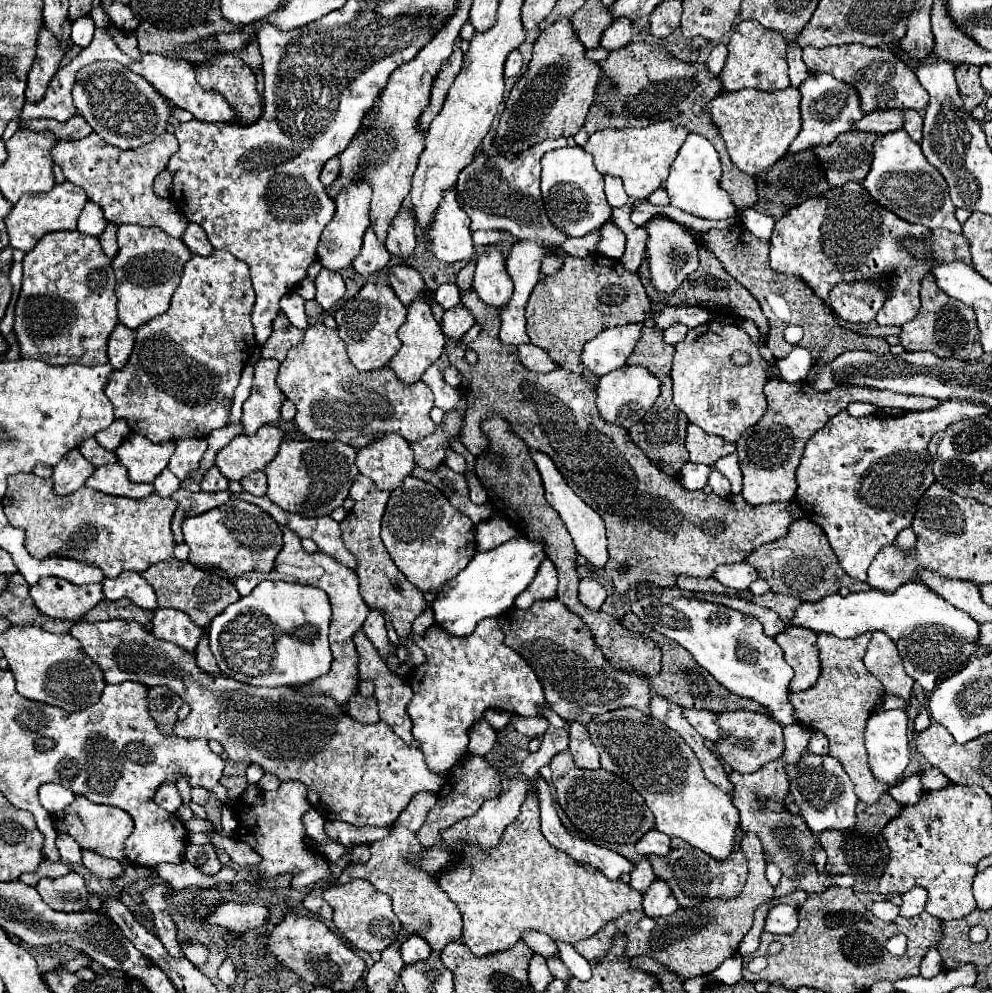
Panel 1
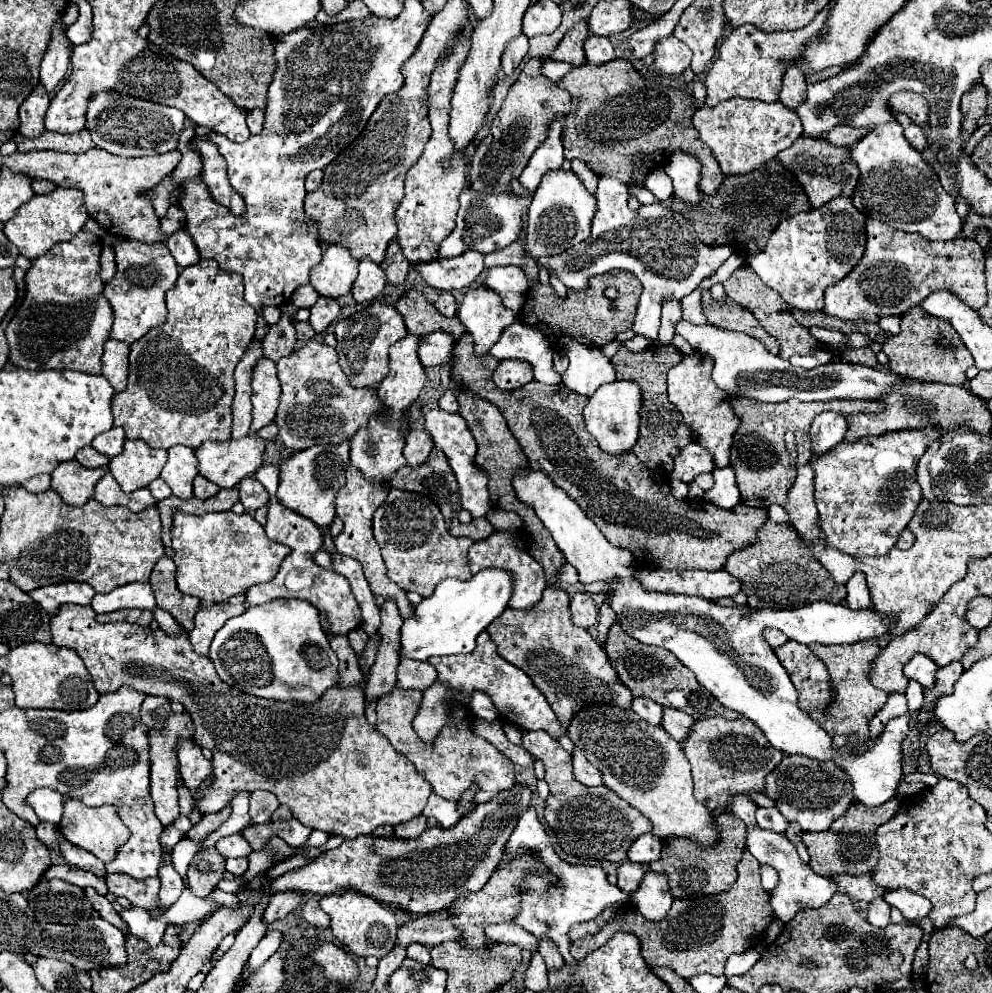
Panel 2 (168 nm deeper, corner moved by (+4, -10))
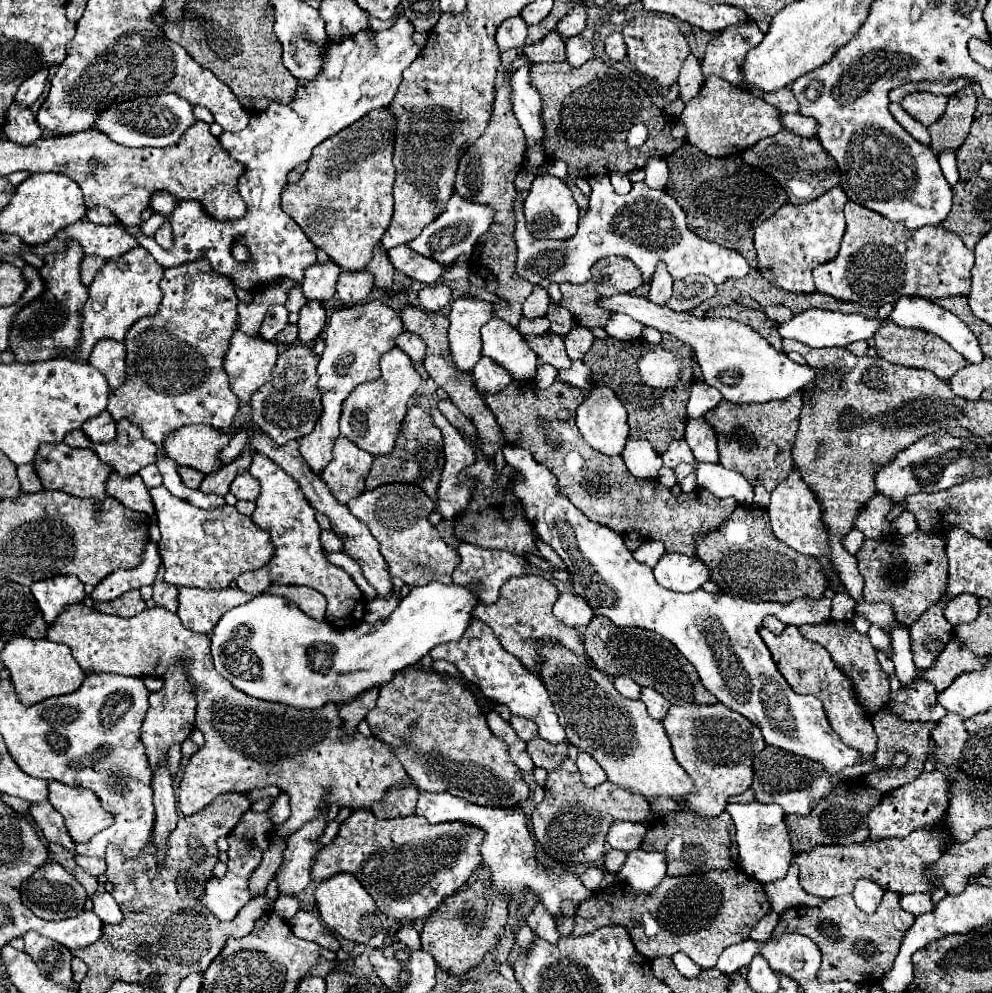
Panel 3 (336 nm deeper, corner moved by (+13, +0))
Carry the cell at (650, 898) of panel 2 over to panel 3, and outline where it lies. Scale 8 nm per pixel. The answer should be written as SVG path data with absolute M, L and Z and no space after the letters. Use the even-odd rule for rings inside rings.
M644 849L628 851L618 877L636 893L648 893L666 877L666 855Z

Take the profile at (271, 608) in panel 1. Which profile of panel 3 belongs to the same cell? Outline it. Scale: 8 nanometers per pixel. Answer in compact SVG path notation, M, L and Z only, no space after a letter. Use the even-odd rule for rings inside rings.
M428 583L422 587L412 587L388 619L376 621L372 625L360 623L356 627L336 631L330 623L308 617L304 611L300 611L294 603L288 603L288 599L284 597L258 595L246 605L238 605L226 611L220 623L214 627L214 667L236 689L256 699L284 703L296 709L322 709L326 703L344 705L374 687L390 683L406 667L418 663L424 655L428 655L436 645L458 641L468 627L470 611L476 603L478 597L466 587Z

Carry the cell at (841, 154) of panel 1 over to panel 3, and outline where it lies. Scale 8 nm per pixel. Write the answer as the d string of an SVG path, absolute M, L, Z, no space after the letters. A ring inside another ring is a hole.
M778 131L774 137L766 137L756 145L748 147L742 153L742 161L750 167L766 171L772 179L776 179L786 191L788 201L794 205L818 199L830 187L836 187L840 183L840 171L836 167L836 161L824 151L824 147L820 147L820 141L816 137L798 137L790 131Z

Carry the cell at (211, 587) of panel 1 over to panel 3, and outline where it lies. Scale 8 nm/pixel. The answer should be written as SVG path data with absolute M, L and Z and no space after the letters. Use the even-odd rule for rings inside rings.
M160 567L158 575L154 579L154 585L152 585L154 595L152 595L152 599L160 607L166 607L168 611L176 611L176 607L178 607L178 587L166 583L162 577L164 577L164 567Z

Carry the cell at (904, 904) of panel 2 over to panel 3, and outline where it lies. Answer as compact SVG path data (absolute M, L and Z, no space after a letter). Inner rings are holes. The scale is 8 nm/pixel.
M910 893L910 895L902 895L900 897L900 905L904 907L904 911L912 913L912 915L924 915L930 913L934 909L932 903L932 895L930 893Z

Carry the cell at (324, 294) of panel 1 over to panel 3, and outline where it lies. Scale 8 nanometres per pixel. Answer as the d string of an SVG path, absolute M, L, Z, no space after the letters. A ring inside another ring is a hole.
M306 303L300 311L298 321L298 339L302 345L312 345L326 325L326 311L318 303Z

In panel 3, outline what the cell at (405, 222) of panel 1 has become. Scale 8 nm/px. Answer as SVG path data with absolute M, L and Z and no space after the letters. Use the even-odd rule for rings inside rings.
M380 245L374 247L374 257L368 263L366 271L370 271L374 275L374 285L380 289L386 289L392 285L392 277L394 277L394 267L388 263L388 255L386 249L382 249Z

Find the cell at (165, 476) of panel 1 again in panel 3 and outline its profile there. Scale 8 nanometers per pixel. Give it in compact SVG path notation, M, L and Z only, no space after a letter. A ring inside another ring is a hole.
M154 463L148 465L148 467L144 467L144 469L140 471L140 477L144 479L144 483L146 483L148 489L162 485L162 475L160 475L160 471L158 471L158 467L156 467Z

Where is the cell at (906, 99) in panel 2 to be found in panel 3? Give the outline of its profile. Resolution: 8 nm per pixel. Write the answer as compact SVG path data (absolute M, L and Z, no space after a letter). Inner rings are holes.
M910 93L902 99L904 111L910 113L924 127L930 127L942 117L946 103L948 103L948 97L934 95L934 93Z

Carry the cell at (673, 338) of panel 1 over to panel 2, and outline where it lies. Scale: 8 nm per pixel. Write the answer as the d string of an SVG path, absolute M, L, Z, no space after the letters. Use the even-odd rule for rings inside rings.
M669 301L665 303L663 315L661 315L661 329L659 329L659 343L669 345L675 335L675 325L681 321L681 309L679 301Z

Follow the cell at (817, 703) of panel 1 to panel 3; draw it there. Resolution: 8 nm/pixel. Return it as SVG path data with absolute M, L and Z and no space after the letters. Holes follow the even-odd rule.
M828 619L828 621L822 621L818 625L804 625L804 627L800 627L800 631L802 631L802 635L806 639L822 645L832 655L832 661L852 679L854 691L858 695L858 701L870 713L876 713L888 701L888 695L890 695L888 675L882 671L882 667L880 667L880 663L876 659L876 649L872 647L868 635L860 635L854 629L852 621L834 621L834 619Z

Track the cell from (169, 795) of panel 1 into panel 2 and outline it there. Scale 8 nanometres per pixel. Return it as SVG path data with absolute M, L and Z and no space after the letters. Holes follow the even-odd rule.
M189 713L181 715L169 715L165 721L165 729L161 733L151 733L149 745L151 745L151 797L155 803L155 815L163 825L171 825L175 817L179 817L179 803L177 803L177 739L179 737L191 737L193 725Z

